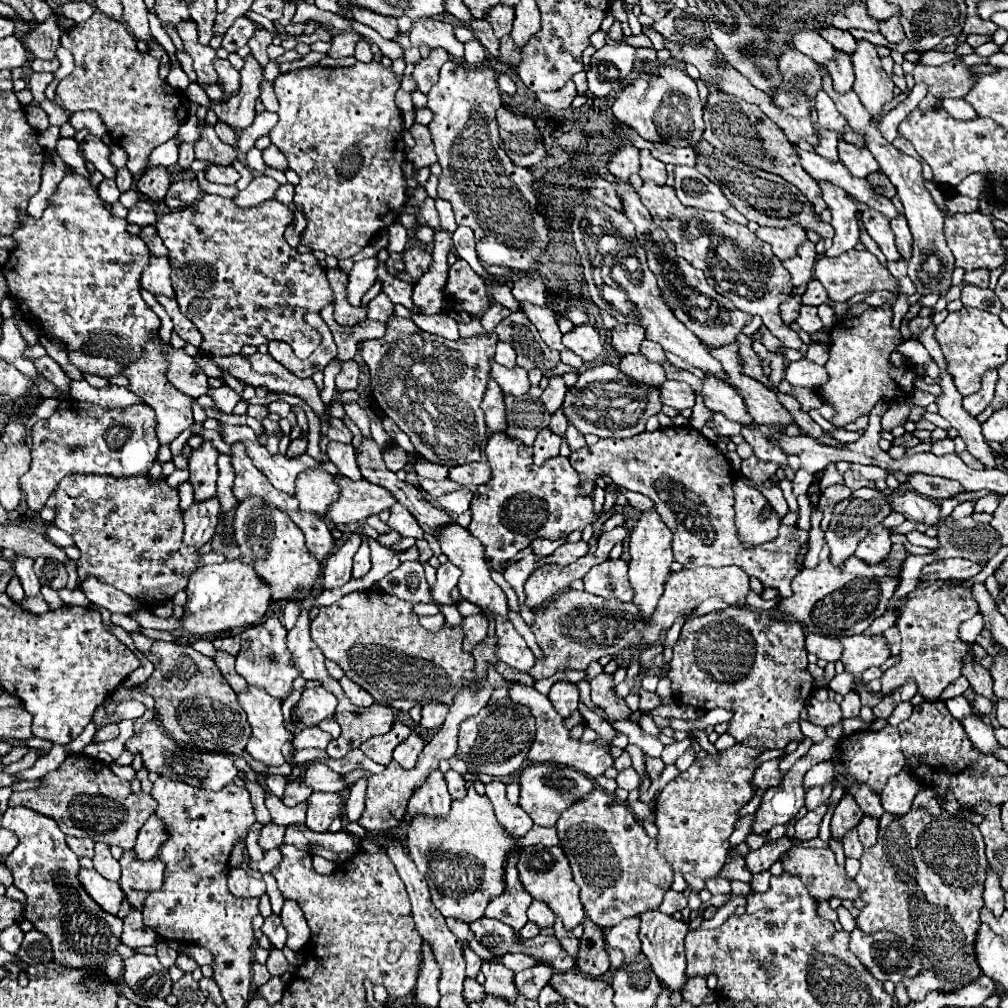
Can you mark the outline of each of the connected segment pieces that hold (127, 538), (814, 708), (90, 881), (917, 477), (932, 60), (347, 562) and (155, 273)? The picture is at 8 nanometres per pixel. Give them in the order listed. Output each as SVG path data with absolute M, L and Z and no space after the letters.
M72 474L60 480L58 488L52 492L52 498L48 498L46 506L56 510L54 524L60 530L68 532L74 538L74 544L82 552L80 560L76 562L80 578L84 578L86 574L94 574L102 582L112 584L118 590L126 592L130 598L144 602L144 606L148 608L172 600L176 592L186 588L188 578L196 568L226 560L222 554L220 556L214 552L202 554L198 548L182 544L184 522L182 522L182 512L178 508L178 490L170 488L164 480L148 482L146 476L104 478L96 474Z
M810 698L806 702L806 710L808 710L810 722L814 722L818 726L832 726L832 724L838 724L842 720L842 710L834 700L818 702L818 700Z
M82 868L80 870L80 884L102 906L102 910L106 910L110 914L118 914L118 910L124 902L124 892L120 890L118 882L108 882L96 870Z
M906 474L906 488L912 488L928 498L952 498L964 488L948 478L936 478L930 474Z
M927 51L920 55L920 64L931 65L931 66L939 66L943 63L952 60L959 60L961 56L959 54L954 53L942 53L936 51Z
M352 534L344 546L340 546L324 564L322 570L322 580L324 580L324 588L338 588L344 586L350 578L352 578L352 556L356 554L358 546L360 546L360 534Z
M150 256L150 266L142 272L140 284L144 286L144 290L152 292L154 296L168 296L168 298L176 298L174 290L172 290L172 280L170 280L172 268L168 258L156 258Z

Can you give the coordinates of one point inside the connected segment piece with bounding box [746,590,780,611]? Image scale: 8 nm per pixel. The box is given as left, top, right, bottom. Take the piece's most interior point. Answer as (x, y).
(754, 601)

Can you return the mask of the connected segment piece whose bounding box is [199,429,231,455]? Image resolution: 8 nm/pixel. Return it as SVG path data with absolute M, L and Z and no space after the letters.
M204 429L199 435L202 436L203 440L211 442L220 454L231 455L231 446L222 440L217 431Z

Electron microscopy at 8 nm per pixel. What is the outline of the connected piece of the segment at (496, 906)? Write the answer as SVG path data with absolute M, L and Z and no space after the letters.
M514 848L504 862L504 892L494 898L485 909L486 918L496 918L500 922L510 924L516 932L528 922L527 910L532 902L532 896L524 890L522 882L518 880L516 862L520 858L520 848Z

